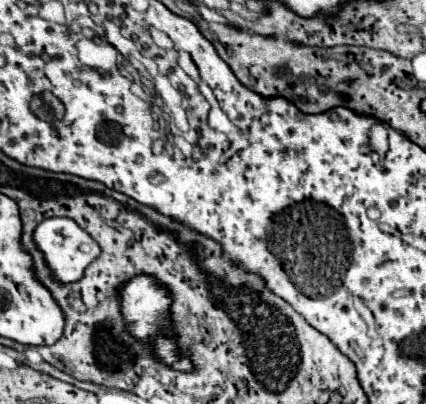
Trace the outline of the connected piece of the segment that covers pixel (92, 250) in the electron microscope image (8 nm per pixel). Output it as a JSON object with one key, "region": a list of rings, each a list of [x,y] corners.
{"region":[[[48,218],[40,222],[34,230],[34,242],[36,242],[36,248],[44,254],[44,260],[46,260],[46,266],[50,268],[52,278],[56,278],[56,282],[60,284],[78,282],[84,276],[84,270],[100,254],[96,240],[70,218]]]}

